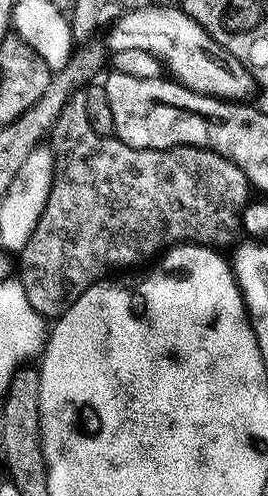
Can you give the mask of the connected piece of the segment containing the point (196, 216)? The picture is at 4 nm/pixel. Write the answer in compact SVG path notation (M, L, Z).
M82 92L71 95L56 116L48 133L48 145L54 154L54 179L48 204L44 204L44 212L28 244L20 252L22 259L16 262L24 296L28 296L28 304L42 318L57 320L80 300L89 286L103 281L109 270L134 266L137 262L149 263L167 248L184 242L226 248L238 230L240 234L242 213L251 201L252 187L244 171L216 152L199 146L135 152L119 138L105 138L94 131L92 124L88 124L86 95Z

